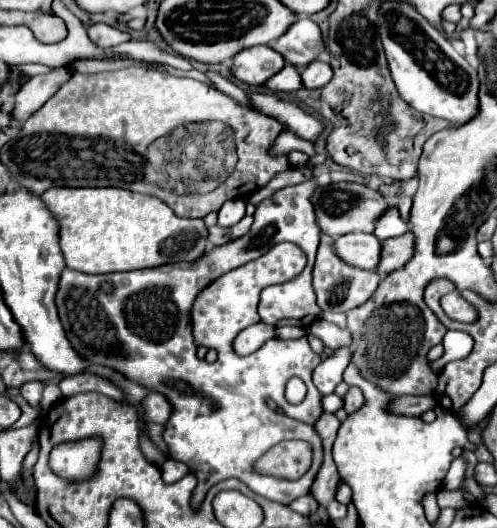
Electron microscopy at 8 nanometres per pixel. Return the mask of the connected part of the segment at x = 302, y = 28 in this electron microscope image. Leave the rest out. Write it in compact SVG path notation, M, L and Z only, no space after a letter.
M305 16L297 18L289 30L269 46L275 48L275 52L279 52L287 64L293 64L299 70L303 70L325 50L319 26Z

